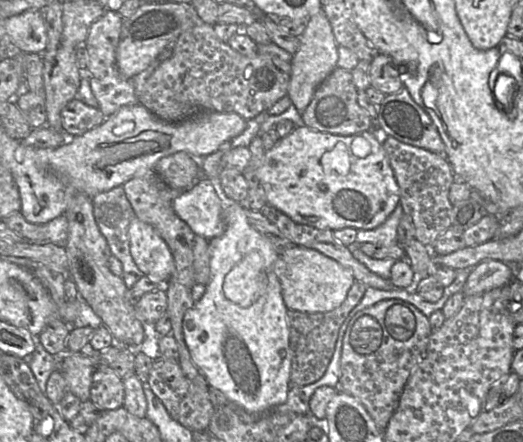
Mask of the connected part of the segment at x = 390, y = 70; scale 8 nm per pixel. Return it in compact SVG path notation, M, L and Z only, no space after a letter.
M379 53L370 65L370 86L385 95L393 94L403 87L401 81L402 68L394 65L386 54Z

